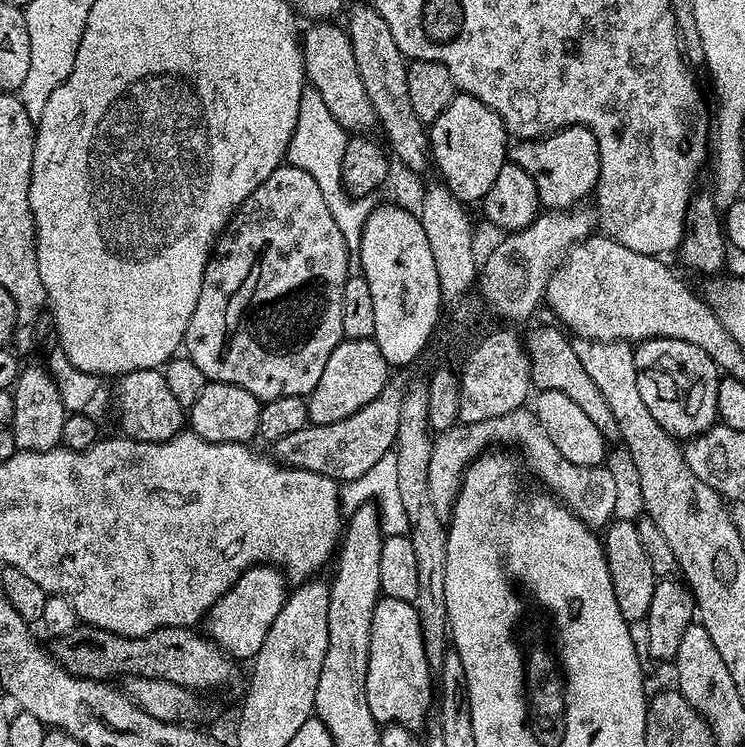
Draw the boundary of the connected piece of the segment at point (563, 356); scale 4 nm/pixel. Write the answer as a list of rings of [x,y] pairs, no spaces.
[[[540,326],[525,337],[525,348],[528,352],[533,385],[541,392],[558,390],[562,394],[566,394],[566,398],[570,398],[570,402],[582,406],[586,418],[590,418],[590,422],[594,422],[594,426],[598,426],[605,441],[619,441],[620,431],[614,422],[614,413],[610,411],[610,405],[606,403],[606,398],[602,398],[598,386],[594,386],[590,374],[586,374],[582,362],[578,362],[578,354],[571,339],[568,340],[562,334],[564,332],[559,327],[556,328]]]

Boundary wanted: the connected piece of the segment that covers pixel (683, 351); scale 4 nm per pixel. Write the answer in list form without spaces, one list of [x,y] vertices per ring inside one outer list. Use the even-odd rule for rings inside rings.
[[[650,339],[635,349],[638,390],[663,428],[707,430],[717,423],[721,369],[698,346],[684,340]]]

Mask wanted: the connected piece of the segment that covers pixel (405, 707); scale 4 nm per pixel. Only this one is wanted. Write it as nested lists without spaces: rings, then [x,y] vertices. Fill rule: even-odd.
[[[381,595],[370,622],[370,656],[366,674],[367,701],[377,724],[400,724],[420,730],[428,711],[434,708],[434,669],[428,664],[422,646],[420,618],[415,603]]]

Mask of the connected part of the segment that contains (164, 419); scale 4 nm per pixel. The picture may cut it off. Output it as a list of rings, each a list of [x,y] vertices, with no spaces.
[[[160,368],[134,370],[119,377],[116,384],[116,412],[120,415],[120,428],[129,440],[161,444],[186,428],[186,409],[174,398],[167,386],[167,378]]]

